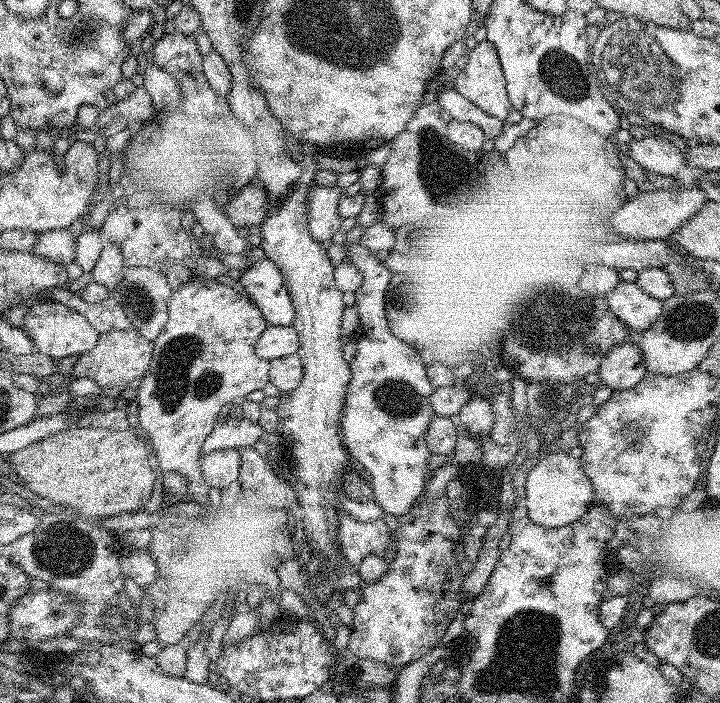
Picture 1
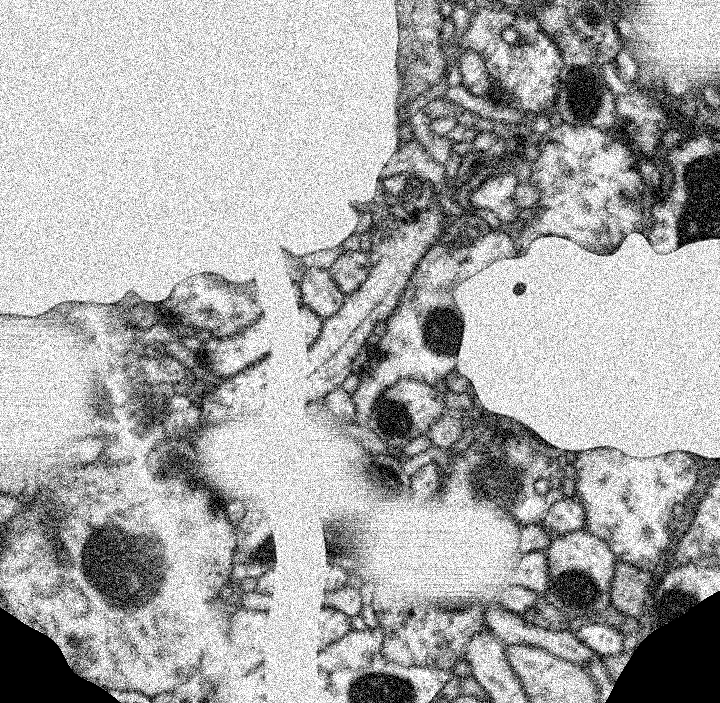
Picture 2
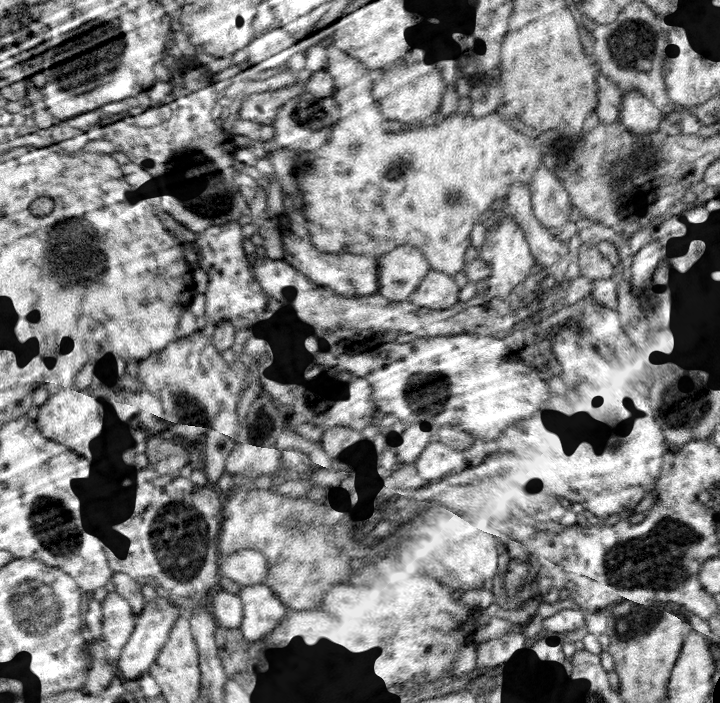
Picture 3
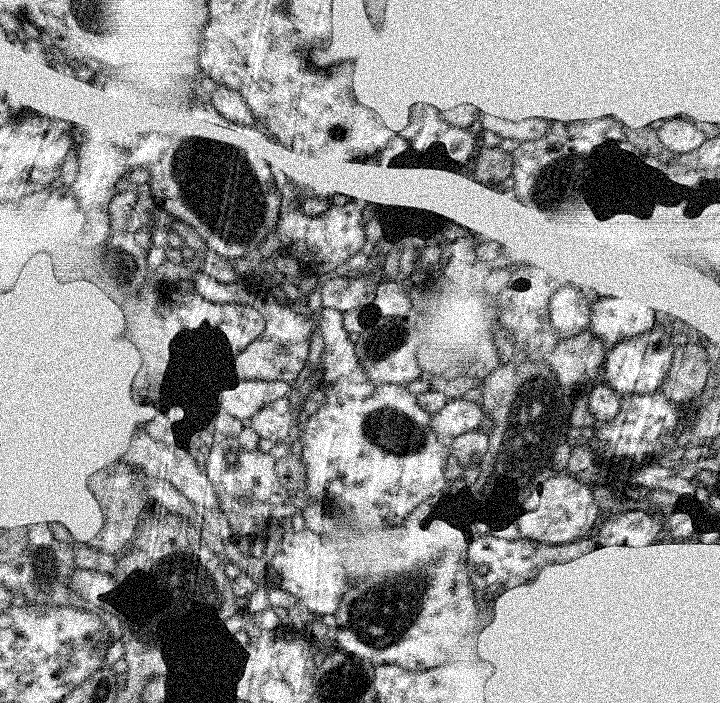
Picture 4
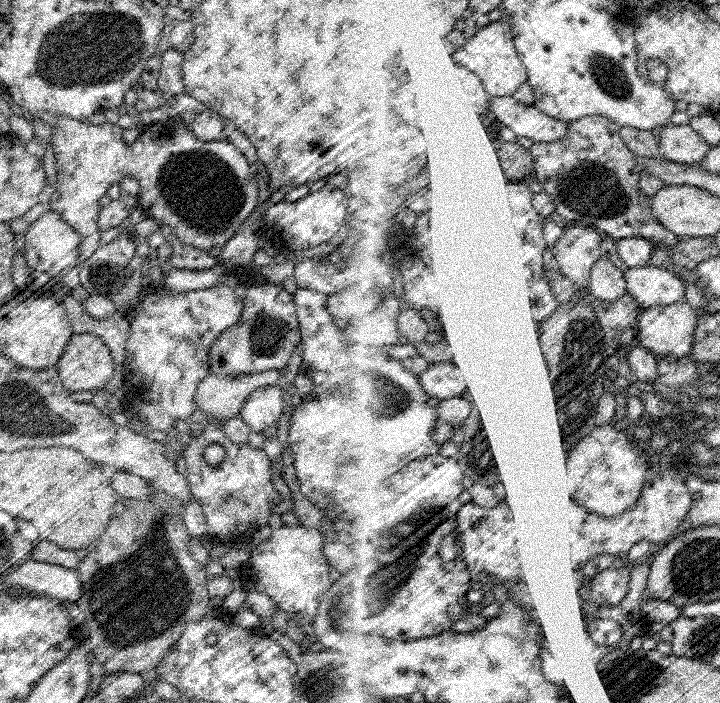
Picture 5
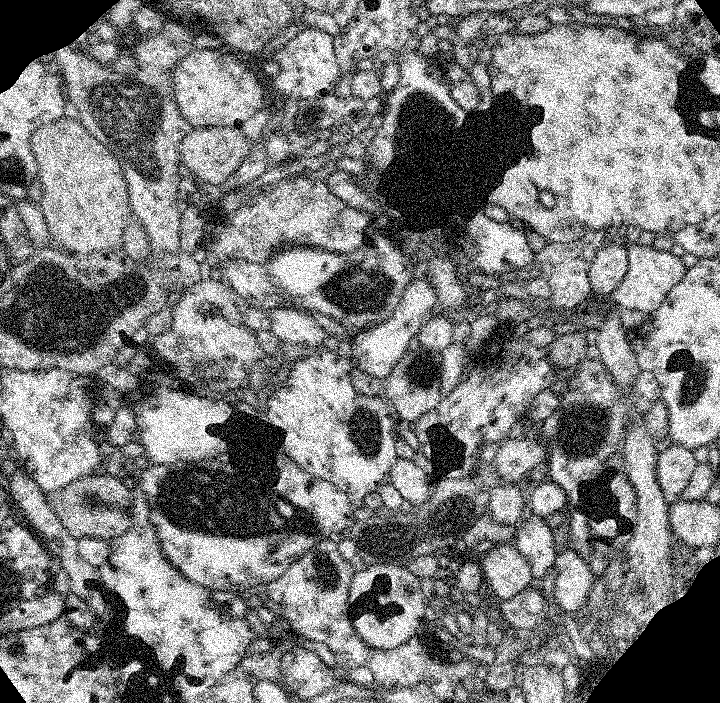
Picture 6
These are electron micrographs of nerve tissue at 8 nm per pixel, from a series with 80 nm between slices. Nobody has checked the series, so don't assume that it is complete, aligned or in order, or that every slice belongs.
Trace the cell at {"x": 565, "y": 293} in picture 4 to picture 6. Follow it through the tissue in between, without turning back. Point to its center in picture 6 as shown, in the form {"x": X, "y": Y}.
{"x": 506, "y": 504}

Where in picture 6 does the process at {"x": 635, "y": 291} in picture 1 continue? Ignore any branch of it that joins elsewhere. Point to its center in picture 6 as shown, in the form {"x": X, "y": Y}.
{"x": 535, "y": 541}

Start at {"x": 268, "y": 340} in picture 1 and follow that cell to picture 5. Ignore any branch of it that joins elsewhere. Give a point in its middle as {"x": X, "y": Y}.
{"x": 223, "y": 397}

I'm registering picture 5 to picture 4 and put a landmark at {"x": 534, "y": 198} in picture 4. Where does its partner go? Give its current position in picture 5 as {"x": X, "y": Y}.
{"x": 555, "y": 195}

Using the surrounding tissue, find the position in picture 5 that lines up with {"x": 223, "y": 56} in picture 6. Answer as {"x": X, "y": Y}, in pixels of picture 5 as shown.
{"x": 3, "y": 313}

